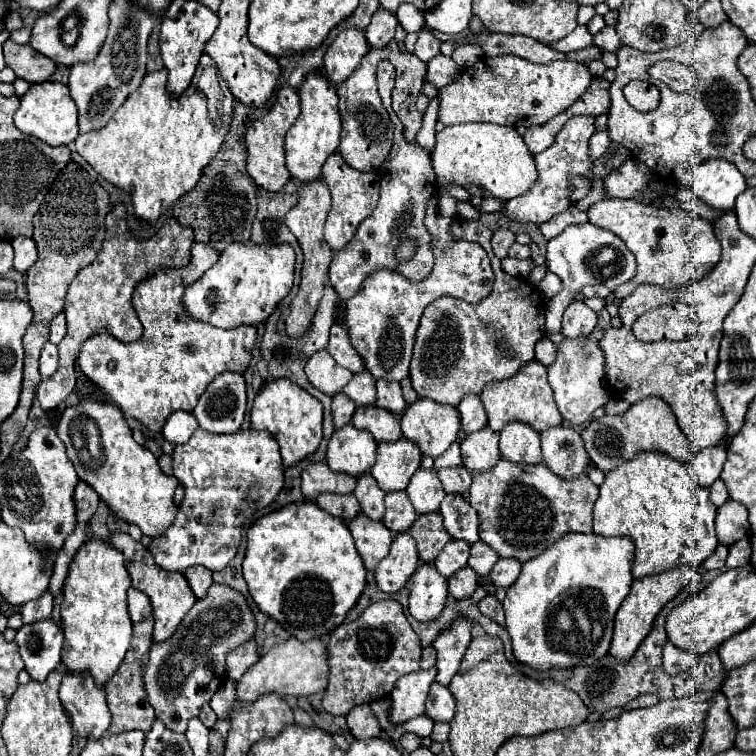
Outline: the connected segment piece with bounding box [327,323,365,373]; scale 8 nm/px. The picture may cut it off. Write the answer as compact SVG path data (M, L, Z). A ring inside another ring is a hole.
M335 323L331 327L331 337L329 337L329 345L327 351L331 353L331 357L345 369L353 371L353 373L361 373L365 369L365 361L363 357L355 351L355 347L349 341L349 335L345 331L343 325Z

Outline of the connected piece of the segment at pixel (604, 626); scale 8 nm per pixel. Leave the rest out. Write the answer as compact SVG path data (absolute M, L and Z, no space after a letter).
M565 533L555 545L551 545L551 549L545 549L539 557L523 563L521 575L511 587L507 587L507 597L503 599L505 627L511 635L515 659L533 669L563 669L571 665L589 665L607 655L613 639L615 613L633 583L631 561L633 541L629 537Z

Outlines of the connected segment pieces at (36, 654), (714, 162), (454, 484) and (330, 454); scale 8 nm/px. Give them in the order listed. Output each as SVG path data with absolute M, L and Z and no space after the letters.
M53 619L23 625L17 631L15 641L31 679L43 681L53 669L59 667L65 633Z
M707 159L683 173L683 183L693 189L695 197L715 209L731 211L739 193L743 193L745 177L727 159Z
M459 465L459 467L449 467L449 469L439 469L437 471L445 493L467 493L469 485L471 485L471 473L467 467Z
M349 423L333 431L327 445L327 465L333 471L357 477L373 467L375 451L377 441L367 431L359 431Z

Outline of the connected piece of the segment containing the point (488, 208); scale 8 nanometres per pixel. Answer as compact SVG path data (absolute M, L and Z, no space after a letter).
M489 197L483 198L482 206L479 208L480 212L490 213L490 212L501 212L505 201L500 199Z

